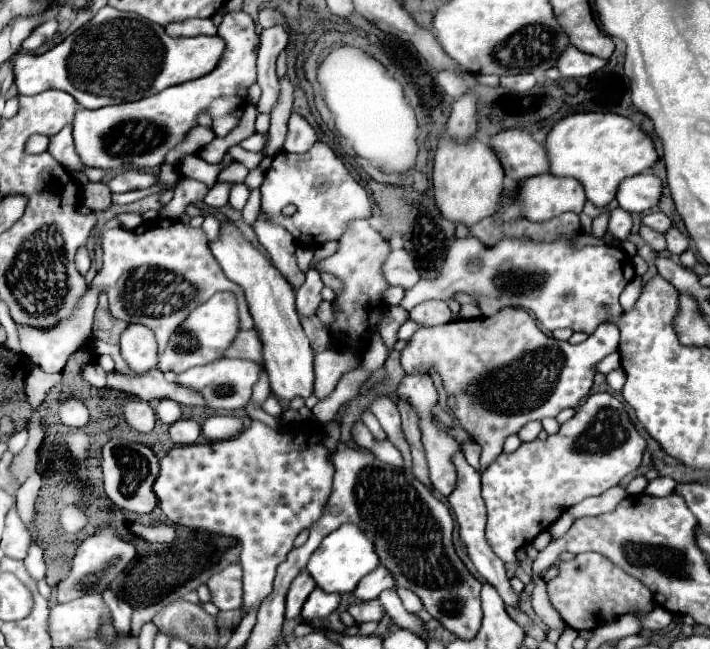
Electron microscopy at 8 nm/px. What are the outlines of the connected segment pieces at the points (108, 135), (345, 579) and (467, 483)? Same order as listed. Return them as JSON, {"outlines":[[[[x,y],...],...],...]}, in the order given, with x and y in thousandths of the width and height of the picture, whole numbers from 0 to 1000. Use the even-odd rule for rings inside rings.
{"outlines":[[[[330,17],[318,20],[310,42],[307,54],[318,63],[318,79],[307,97],[307,103],[293,112],[290,119],[279,125],[265,125],[259,131],[245,131],[237,134],[214,149],[186,156],[186,159],[169,159],[169,162],[152,162],[141,168],[110,168],[101,186],[101,202],[104,202],[104,220],[107,220],[107,236],[115,245],[118,254],[124,257],[141,257],[141,260],[166,260],[175,251],[189,251],[194,257],[223,257],[231,251],[234,236],[251,223],[259,208],[276,196],[276,180],[285,171],[293,171],[301,186],[301,202],[304,208],[321,208],[330,196],[335,196],[338,180],[332,177],[332,165],[346,162],[346,140],[355,128],[361,128],[361,79],[363,79],[363,54],[358,48],[358,32],[349,20],[344,17]]],[[[482,809],[473,818],[468,818],[451,843],[439,852],[434,864],[434,883],[445,895],[445,901],[459,914],[493,914],[501,908],[504,895],[527,880],[535,871],[535,861],[530,861],[530,852],[524,849],[524,837],[518,837],[518,827],[496,809]]],[[[651,698],[639,701],[639,716],[642,716],[642,726],[645,726],[645,741],[642,741],[639,757],[631,763],[631,775],[634,775],[634,781],[637,781],[637,787],[642,794],[642,803],[645,803],[645,812],[648,812],[648,831],[654,834],[656,849],[659,849],[668,874],[679,886],[679,892],[699,904],[699,911],[704,914],[704,920],[710,923],[713,932],[730,935],[732,923],[727,920],[727,914],[718,904],[718,895],[715,895],[713,880],[710,880],[710,867],[704,864],[704,858],[699,858],[699,852],[693,849],[693,843],[690,843],[690,837],[685,834],[685,824],[682,824],[685,781],[682,781],[682,769],[676,763],[676,729],[656,713],[656,707],[654,707]]]]}

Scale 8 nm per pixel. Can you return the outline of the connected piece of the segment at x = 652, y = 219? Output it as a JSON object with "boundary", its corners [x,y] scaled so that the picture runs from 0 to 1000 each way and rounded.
{"boundary":[[[924,325],[924,328],[913,328],[913,331],[907,331],[904,344],[907,344],[907,347],[913,347],[915,353],[930,356],[930,359],[941,356],[941,350],[946,347],[946,344],[944,344],[944,337],[941,337],[932,325]]]}

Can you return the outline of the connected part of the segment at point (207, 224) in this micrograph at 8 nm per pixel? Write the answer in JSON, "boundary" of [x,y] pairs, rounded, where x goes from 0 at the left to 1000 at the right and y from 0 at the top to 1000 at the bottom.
{"boundary":[[[293,331],[293,334],[287,334],[287,356],[290,356],[290,362],[293,362],[293,368],[299,371],[299,368],[304,368],[304,362],[307,362],[307,356],[310,356],[310,344],[307,344],[307,337],[304,334],[299,334],[299,331]]]}

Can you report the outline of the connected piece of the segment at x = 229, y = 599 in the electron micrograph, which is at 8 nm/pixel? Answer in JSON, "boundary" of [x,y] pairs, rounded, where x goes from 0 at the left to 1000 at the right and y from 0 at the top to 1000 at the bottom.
{"boundary":[[[335,867],[321,871],[315,880],[299,886],[290,898],[299,917],[299,929],[310,941],[338,938],[341,929],[341,874]]]}

